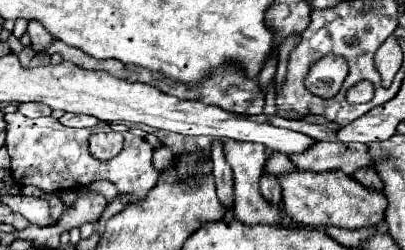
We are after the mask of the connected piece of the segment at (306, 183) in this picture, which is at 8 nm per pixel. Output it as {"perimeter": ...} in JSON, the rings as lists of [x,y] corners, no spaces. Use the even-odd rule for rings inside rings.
{"perimeter":[[[293,170],[279,176],[283,190],[285,212],[303,226],[339,226],[339,228],[363,228],[375,226],[383,220],[387,198],[381,192],[373,192],[361,186],[355,178],[343,174],[341,170],[329,172],[311,172],[311,170]]]}

